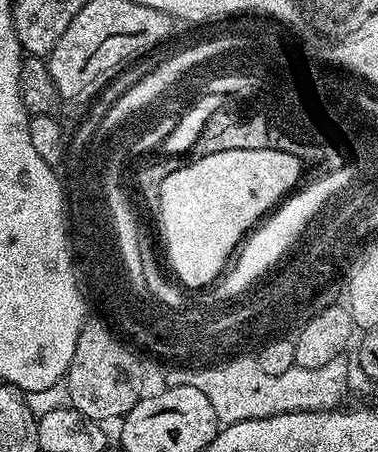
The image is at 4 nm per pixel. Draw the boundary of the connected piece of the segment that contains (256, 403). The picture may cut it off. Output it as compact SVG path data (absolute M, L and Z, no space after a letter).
M344 352L333 356L329 364L321 368L301 368L291 366L289 372L281 376L269 376L261 369L261 364L254 366L242 356L231 356L220 361L220 366L207 366L204 370L177 370L164 376L162 389L174 386L192 386L209 399L213 412L221 424L261 420L278 414L292 414L295 410L334 410L340 407L349 396L356 393L350 382L350 365L354 355Z

